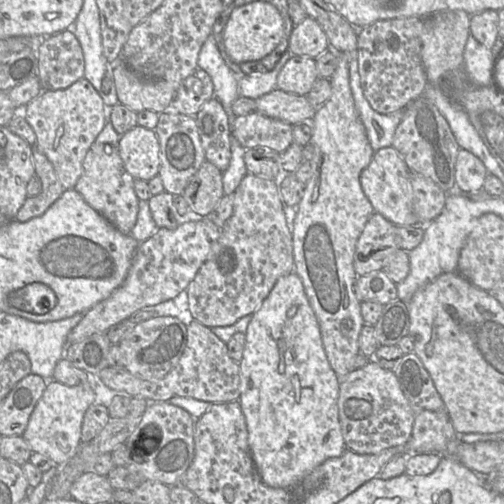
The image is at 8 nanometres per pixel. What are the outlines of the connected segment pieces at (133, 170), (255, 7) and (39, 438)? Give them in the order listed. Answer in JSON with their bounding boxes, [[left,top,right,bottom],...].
[[118,125,159,182],[222,1,284,65],[22,379,96,465]]

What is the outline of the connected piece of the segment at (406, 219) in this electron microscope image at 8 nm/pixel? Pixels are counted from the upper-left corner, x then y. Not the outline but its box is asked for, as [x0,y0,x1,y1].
[360,146,420,226]

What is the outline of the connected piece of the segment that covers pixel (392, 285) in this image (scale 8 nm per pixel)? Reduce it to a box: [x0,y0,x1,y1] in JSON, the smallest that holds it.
[354,270,398,305]

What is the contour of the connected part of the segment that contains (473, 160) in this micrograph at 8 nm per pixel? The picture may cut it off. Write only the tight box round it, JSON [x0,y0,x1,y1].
[455,148,487,193]

